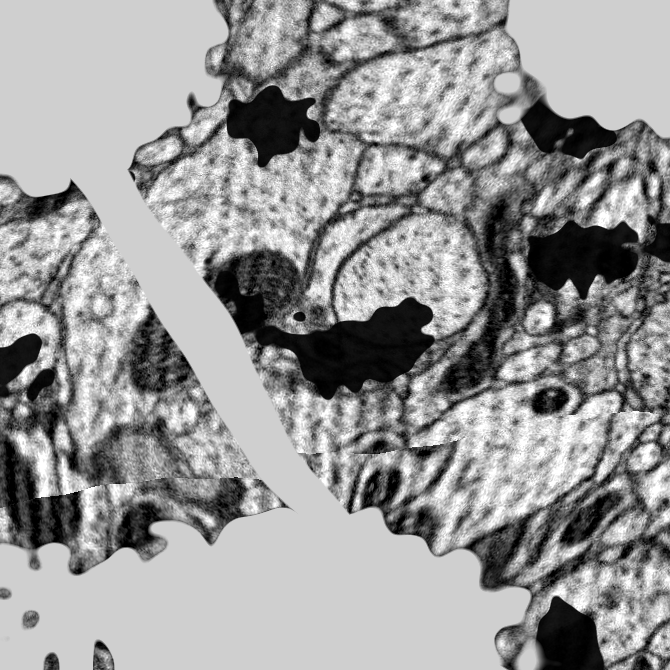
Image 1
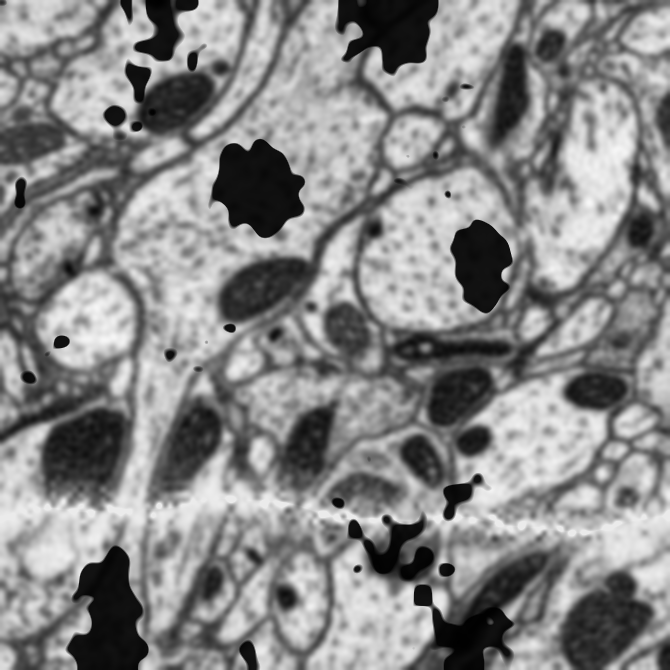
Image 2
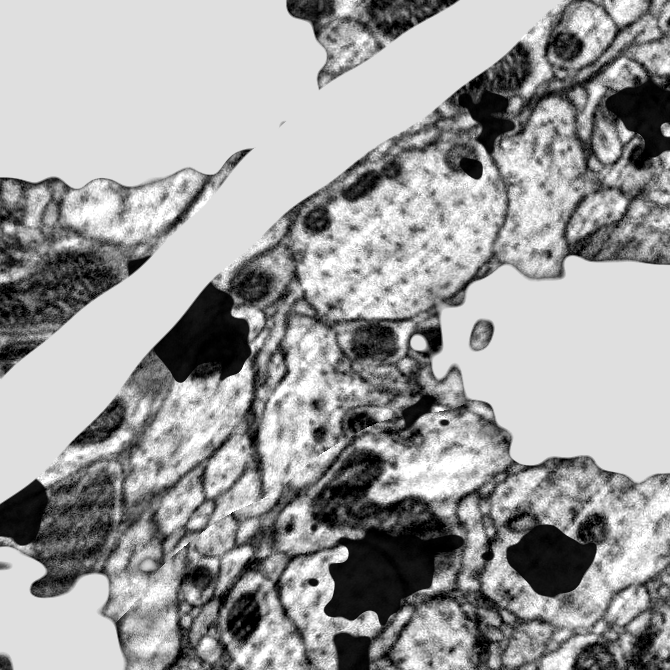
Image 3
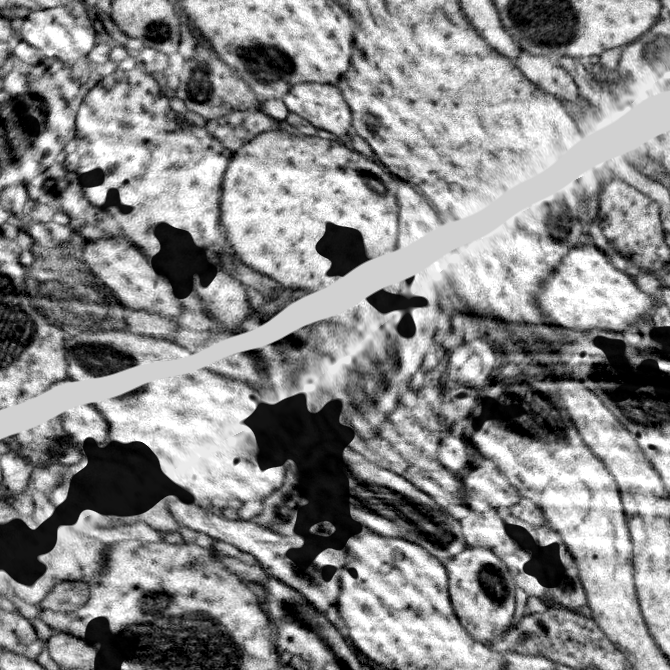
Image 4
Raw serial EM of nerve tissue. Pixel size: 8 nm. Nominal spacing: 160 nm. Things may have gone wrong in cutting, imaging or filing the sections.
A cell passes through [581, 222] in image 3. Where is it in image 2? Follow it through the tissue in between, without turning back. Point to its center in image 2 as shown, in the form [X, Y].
[589, 317]

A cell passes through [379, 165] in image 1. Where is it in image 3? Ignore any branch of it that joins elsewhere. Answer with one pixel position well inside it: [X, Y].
[344, 45]

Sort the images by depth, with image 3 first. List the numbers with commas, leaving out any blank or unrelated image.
3, 4, 2, 1

